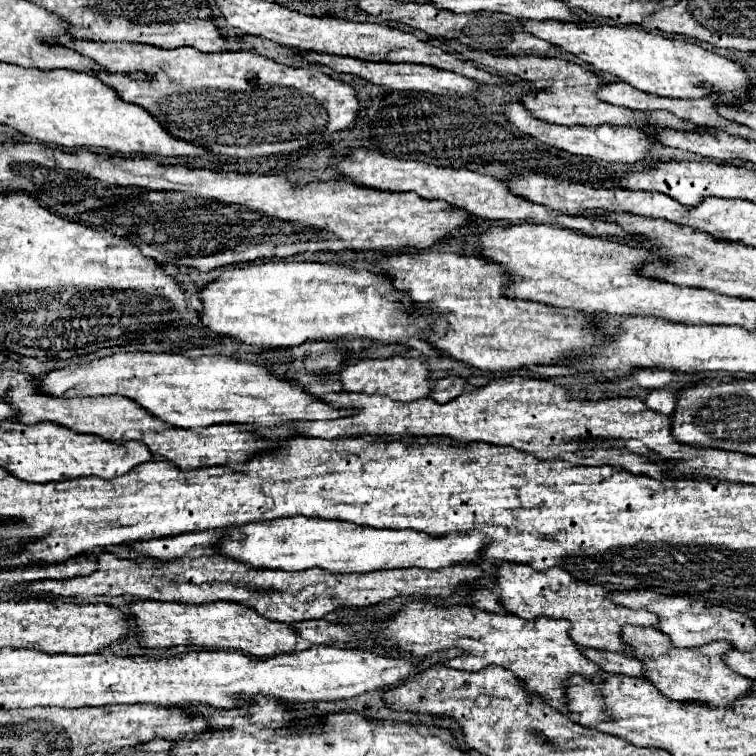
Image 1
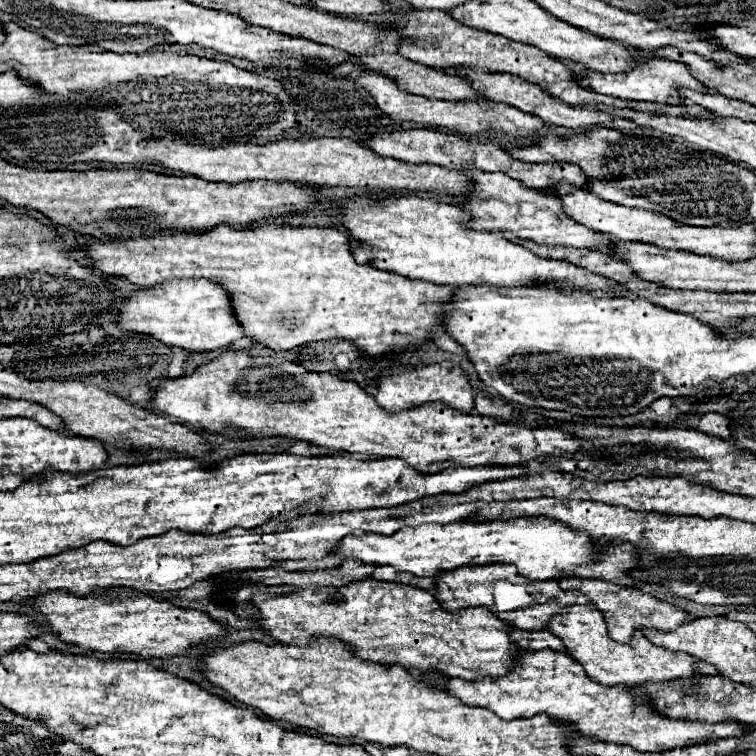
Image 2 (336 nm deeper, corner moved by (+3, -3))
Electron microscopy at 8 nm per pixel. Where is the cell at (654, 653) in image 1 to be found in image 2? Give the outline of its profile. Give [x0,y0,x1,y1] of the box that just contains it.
[549,605,697,687]

